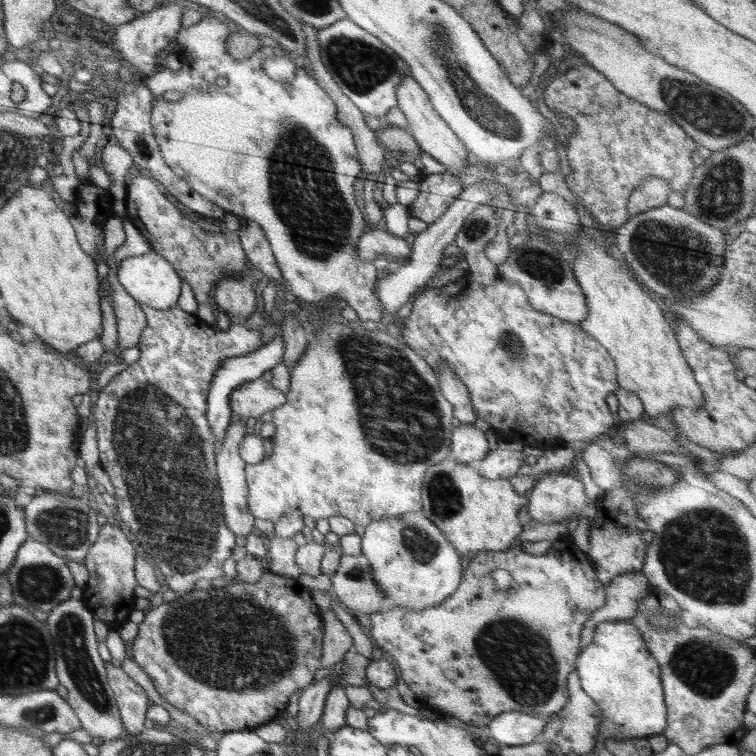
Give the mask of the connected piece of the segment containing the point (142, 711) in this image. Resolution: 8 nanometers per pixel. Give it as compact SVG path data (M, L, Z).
M106 662L109 682L117 693L117 707L127 735L140 734L144 729L148 696L146 691L124 671L123 667L114 667Z

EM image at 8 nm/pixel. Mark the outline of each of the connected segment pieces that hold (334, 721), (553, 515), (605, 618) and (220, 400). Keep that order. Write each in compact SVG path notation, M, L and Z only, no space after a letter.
M344 683L334 685L325 700L322 718L319 723L322 724L322 728L326 730L326 735L329 737L346 724L346 711L351 704L345 693L345 685Z
M550 472L540 479L528 492L527 506L532 521L548 523L565 523L577 516L594 516L593 502L584 493L584 484L572 472Z
M641 571L621 574L616 579L610 580L605 586L606 602L604 606L594 611L584 623L579 654L590 644L597 624L630 620L636 614L639 600L649 593L649 585L646 575Z
M275 335L275 337L268 342L268 344L263 345L260 349L244 356L244 357L234 357L230 359L224 359L224 362L220 363L219 369L215 372L214 378L212 379L210 390L207 396L207 409L206 417L208 423L210 424L210 429L212 429L212 435L217 440L217 444L223 441L226 435L226 429L230 427L230 422L232 419L232 411L230 410L230 404L228 404L228 399L230 399L231 392L238 388L242 383L260 378L265 376L276 365L280 365L283 361L283 336Z

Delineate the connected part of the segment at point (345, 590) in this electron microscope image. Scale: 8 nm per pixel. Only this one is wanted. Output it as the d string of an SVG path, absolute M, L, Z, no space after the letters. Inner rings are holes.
M363 555L340 557L340 565L330 577L331 594L354 614L372 614L387 606L386 598L371 575L372 567Z

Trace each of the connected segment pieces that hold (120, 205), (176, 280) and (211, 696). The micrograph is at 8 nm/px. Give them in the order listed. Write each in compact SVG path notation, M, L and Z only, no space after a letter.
M108 141L101 148L102 166L111 178L108 193L112 195L113 214L126 218L126 172L135 169L133 158L119 144Z
M153 250L121 260L117 276L118 282L122 284L126 293L138 303L146 304L156 311L169 310L178 304L178 298L182 292L182 278L163 256L156 254Z
M264 573L255 583L228 581L224 587L213 587L209 590L197 590L178 596L175 600L164 601L158 607L148 609L140 629L133 640L133 665L142 667L154 683L156 692L160 694L168 704L189 714L209 732L230 731L259 731L261 724L272 721L280 711L284 711L288 705L288 699L298 688L306 689L314 678L316 670L321 668L320 659L323 654L323 618L321 611L312 599L311 590L300 584L298 579L286 578L273 573Z

